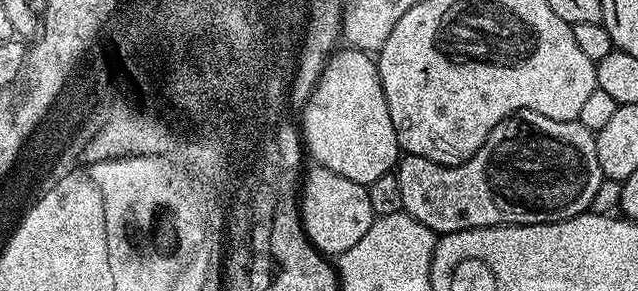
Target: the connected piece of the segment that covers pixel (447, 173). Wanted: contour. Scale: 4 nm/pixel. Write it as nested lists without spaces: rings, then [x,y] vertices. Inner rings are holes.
[[[518,111],[495,125],[487,141],[465,163],[444,167],[442,163],[427,161],[427,157],[405,155],[398,162],[395,174],[403,193],[403,211],[436,233],[567,221],[592,208],[603,178],[594,132],[576,121],[555,121],[534,111]]]

